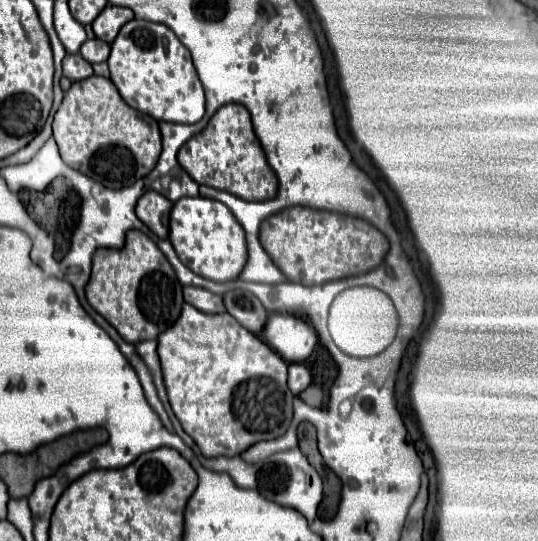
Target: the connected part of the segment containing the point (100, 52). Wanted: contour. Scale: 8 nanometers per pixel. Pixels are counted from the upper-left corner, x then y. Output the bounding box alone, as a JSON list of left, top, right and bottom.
[80,40,110,64]

